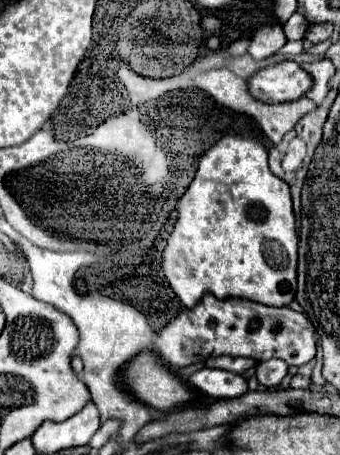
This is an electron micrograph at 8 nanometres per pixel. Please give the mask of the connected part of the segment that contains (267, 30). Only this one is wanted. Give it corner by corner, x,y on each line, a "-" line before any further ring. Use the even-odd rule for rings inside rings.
261,25
249,43
249,55
253,59
267,59
281,49
281,25

